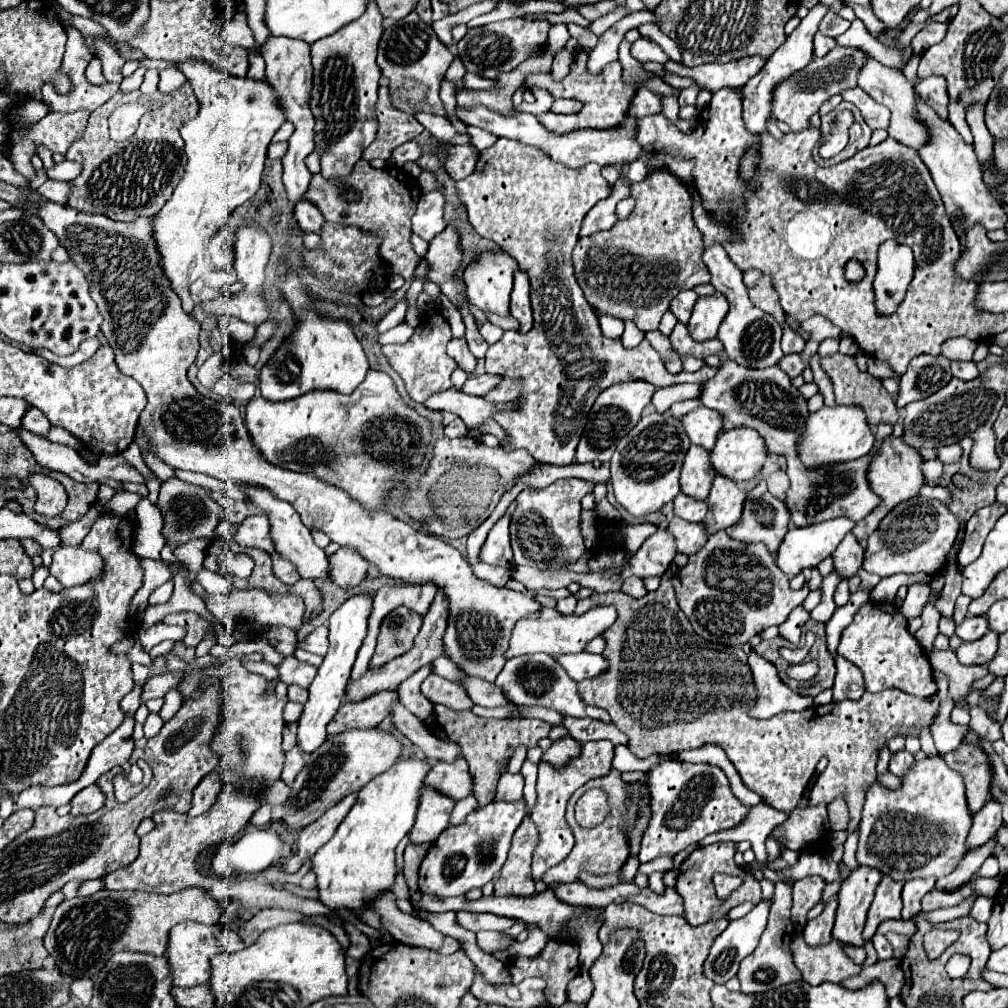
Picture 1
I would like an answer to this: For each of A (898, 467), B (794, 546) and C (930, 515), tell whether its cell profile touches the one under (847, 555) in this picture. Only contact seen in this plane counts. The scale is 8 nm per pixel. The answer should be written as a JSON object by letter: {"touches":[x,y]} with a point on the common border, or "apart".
{"A":{"touches":[856,538]},"B":{"touches":[840,542]},"C":{"touches":[863,558]}}

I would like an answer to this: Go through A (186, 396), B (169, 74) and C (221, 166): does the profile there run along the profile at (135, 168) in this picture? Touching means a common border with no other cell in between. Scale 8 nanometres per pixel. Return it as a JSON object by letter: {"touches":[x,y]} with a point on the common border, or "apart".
{"A":{"touches":[106,216]},"B":{"touches":[172,90]},"C":{"touches":[183,142]}}

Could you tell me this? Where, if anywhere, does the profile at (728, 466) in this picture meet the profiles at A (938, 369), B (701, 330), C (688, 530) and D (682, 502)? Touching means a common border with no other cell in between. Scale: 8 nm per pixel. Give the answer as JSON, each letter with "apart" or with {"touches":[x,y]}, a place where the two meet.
{"A":"apart","B":"apart","C":"apart","D":"apart"}

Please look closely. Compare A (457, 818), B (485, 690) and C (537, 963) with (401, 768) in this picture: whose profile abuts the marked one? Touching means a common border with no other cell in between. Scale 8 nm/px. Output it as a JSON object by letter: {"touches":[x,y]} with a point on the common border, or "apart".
{"A":"apart","B":"apart","C":"apart"}

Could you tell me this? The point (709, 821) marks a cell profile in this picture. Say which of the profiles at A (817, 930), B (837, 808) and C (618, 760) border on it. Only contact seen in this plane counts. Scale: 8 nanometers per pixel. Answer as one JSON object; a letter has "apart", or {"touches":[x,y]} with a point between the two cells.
{"A":"apart","B":"apart","C":{"touches":[652,765]}}

